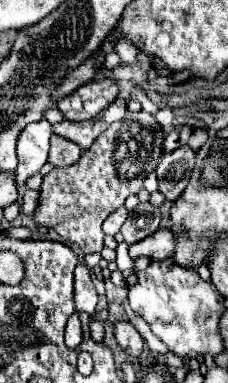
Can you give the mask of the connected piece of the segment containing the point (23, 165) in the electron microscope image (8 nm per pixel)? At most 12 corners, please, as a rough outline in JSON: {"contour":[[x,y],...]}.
{"contour":[[49,121],[29,125],[17,141],[17,183],[47,163]]}

